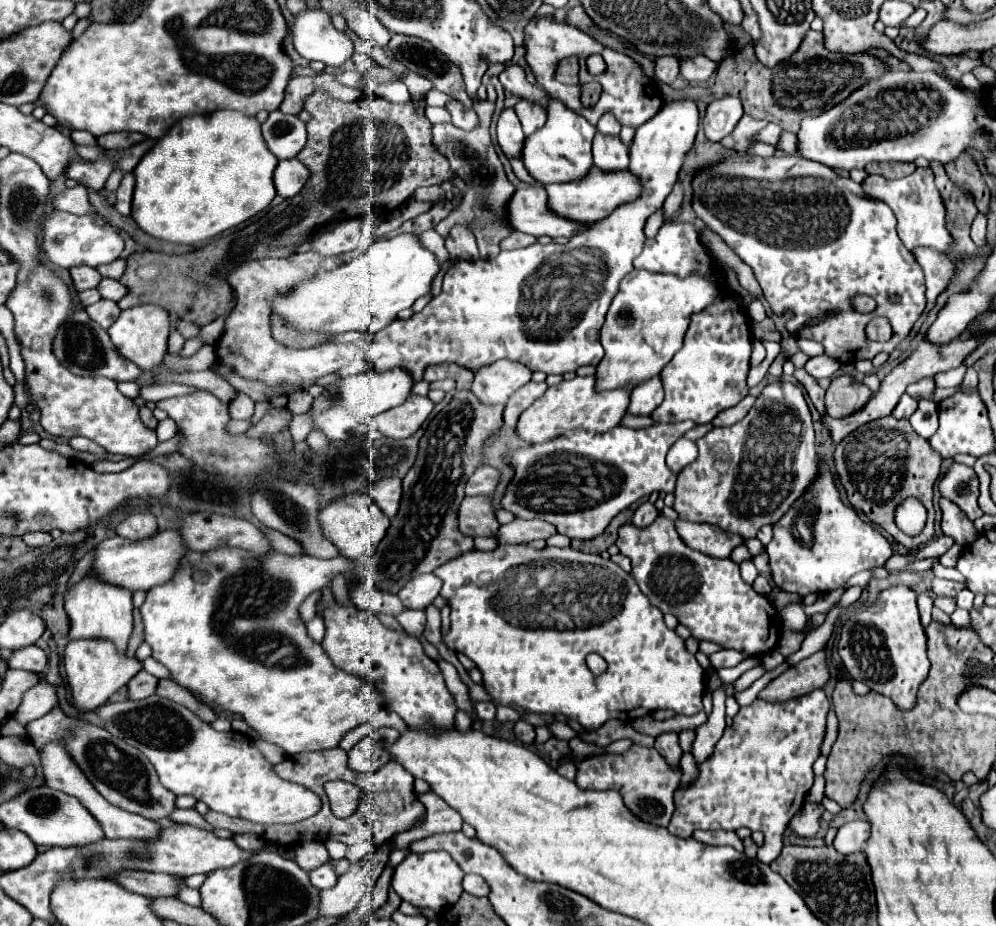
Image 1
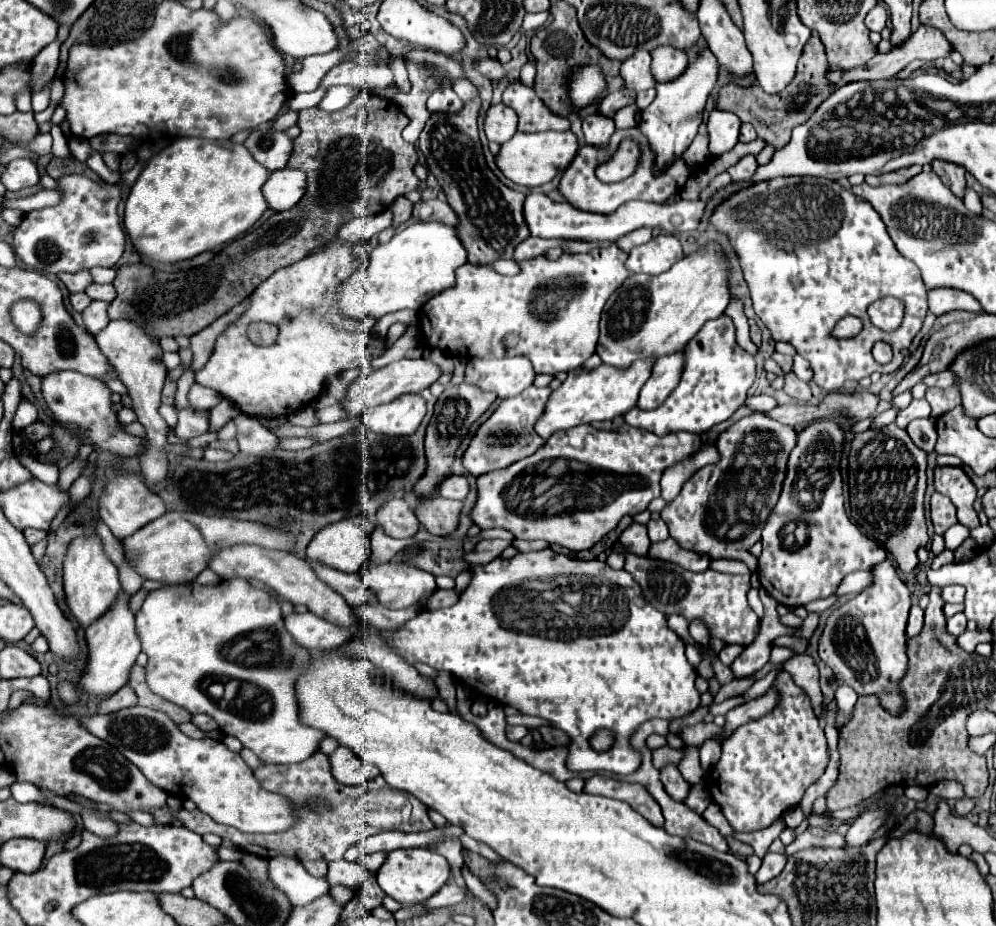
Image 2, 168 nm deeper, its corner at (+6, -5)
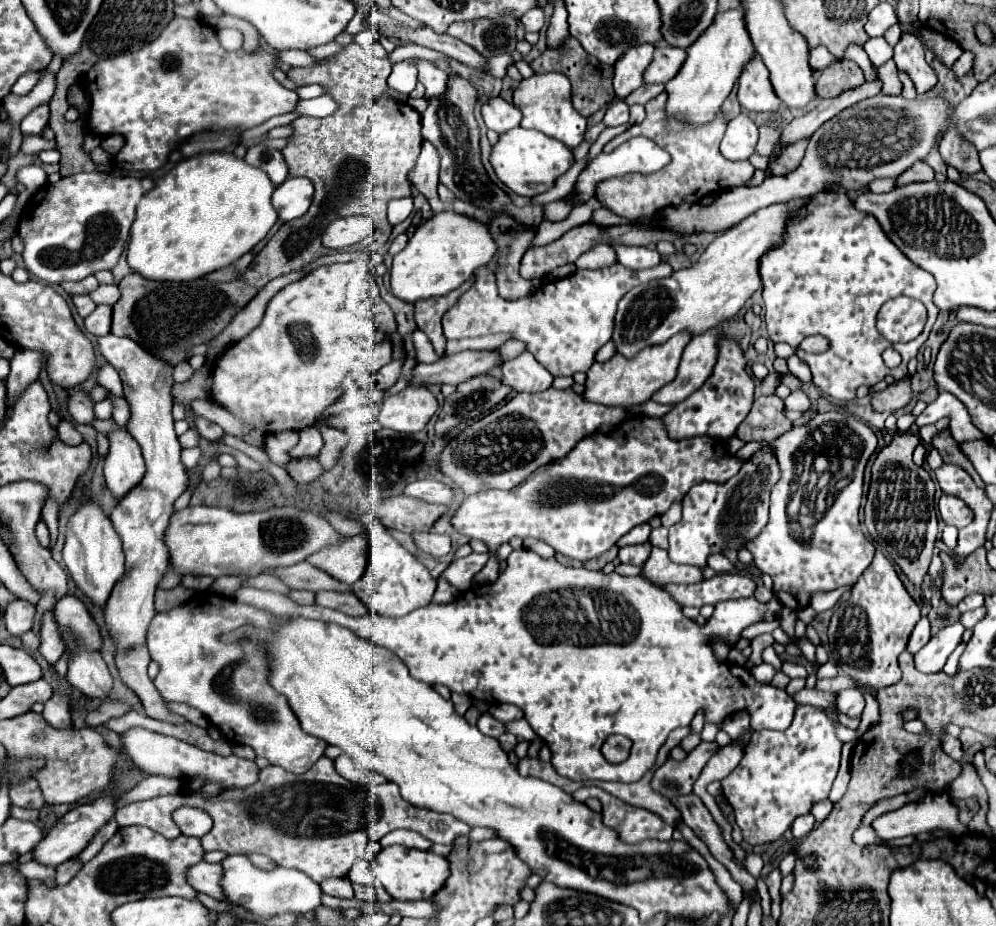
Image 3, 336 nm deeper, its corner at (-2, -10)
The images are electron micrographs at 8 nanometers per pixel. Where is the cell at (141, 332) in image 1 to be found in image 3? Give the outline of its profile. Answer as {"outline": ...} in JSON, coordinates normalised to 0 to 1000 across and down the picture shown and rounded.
{"outline":[[[114,361],[100,363],[98,376],[106,391],[110,391],[120,404],[124,430],[131,438],[131,454],[127,464],[139,475],[147,499],[145,516],[116,542],[110,555],[110,562],[124,587],[127,618],[116,629],[106,650],[106,674],[112,683],[112,689],[116,691],[116,700],[124,702],[131,698],[143,698],[147,693],[149,674],[157,663],[155,639],[163,622],[171,616],[171,594],[165,587],[165,577],[171,568],[171,557],[175,555],[175,542],[189,525],[189,510],[181,499],[183,484],[175,467],[173,451],[171,419],[175,415],[175,397],[155,384],[149,384],[149,380],[131,365],[120,365]]]}

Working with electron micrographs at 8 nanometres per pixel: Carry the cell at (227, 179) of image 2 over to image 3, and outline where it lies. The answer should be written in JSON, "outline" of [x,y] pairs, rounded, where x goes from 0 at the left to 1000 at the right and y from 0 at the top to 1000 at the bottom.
{"outline":[[[227,164],[199,166],[179,175],[177,181],[157,197],[157,203],[153,203],[137,225],[137,238],[131,246],[127,274],[129,287],[137,296],[159,305],[197,302],[231,287],[241,276],[249,274],[259,261],[263,261],[279,238],[279,231],[271,220],[273,207],[275,199],[267,186]]]}

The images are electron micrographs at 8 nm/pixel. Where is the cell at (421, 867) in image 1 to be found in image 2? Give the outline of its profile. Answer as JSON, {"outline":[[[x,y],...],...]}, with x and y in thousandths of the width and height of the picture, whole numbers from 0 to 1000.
{"outline":[[[398,917],[398,919],[392,919],[388,932],[378,943],[378,951],[384,958],[384,962],[404,977],[424,975],[424,973],[432,971],[434,967],[438,967],[444,960],[444,956],[450,949],[452,949],[450,930],[432,917]]]}

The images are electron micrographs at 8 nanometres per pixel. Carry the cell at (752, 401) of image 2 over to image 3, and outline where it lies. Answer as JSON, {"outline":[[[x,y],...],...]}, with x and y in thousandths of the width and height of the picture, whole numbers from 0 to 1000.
{"outline":[[[799,421],[799,423],[795,423],[789,432],[787,432],[787,436],[789,436],[789,441],[791,443],[801,443],[801,445],[811,445],[813,443],[813,430],[805,423],[805,421]]]}

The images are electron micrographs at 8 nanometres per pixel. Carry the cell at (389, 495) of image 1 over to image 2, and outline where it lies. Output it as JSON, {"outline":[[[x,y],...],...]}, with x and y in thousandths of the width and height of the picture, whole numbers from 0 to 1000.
{"outline":[[[394,537],[378,552],[378,563],[388,578],[396,582],[416,580],[420,573],[420,560],[416,556],[416,537]]]}

